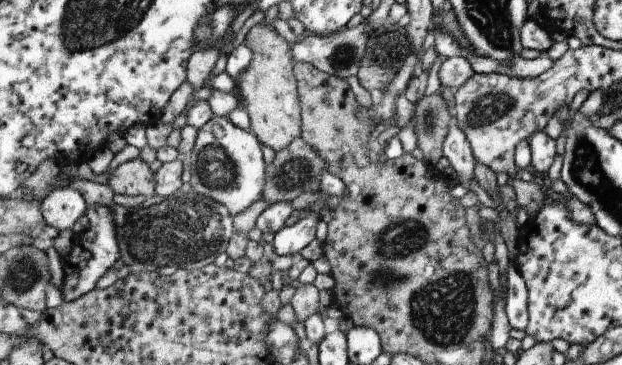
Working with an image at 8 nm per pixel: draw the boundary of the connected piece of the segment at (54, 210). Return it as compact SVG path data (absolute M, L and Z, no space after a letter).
M72 187L55 189L40 206L45 224L54 227L57 231L72 231L77 220L85 216L89 208L83 194Z

